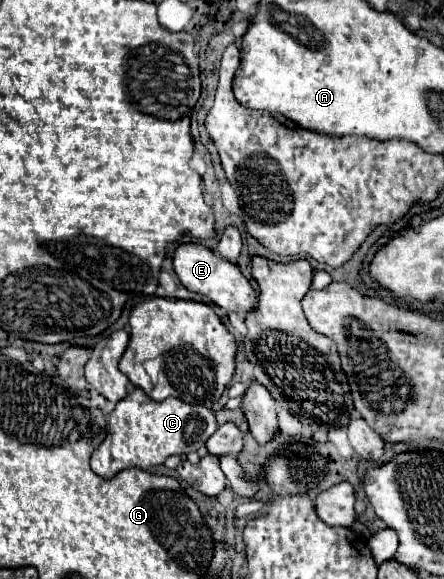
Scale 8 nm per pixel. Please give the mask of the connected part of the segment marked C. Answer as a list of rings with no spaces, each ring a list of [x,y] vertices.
[[[135,388],[123,400],[117,402],[115,410],[109,414],[109,428],[105,440],[91,456],[91,468],[107,478],[117,474],[123,468],[143,468],[163,464],[171,454],[197,452],[199,446],[207,442],[207,438],[217,430],[217,420],[213,410],[205,406],[185,404],[177,398],[167,398],[163,402],[151,400],[141,388]]]

